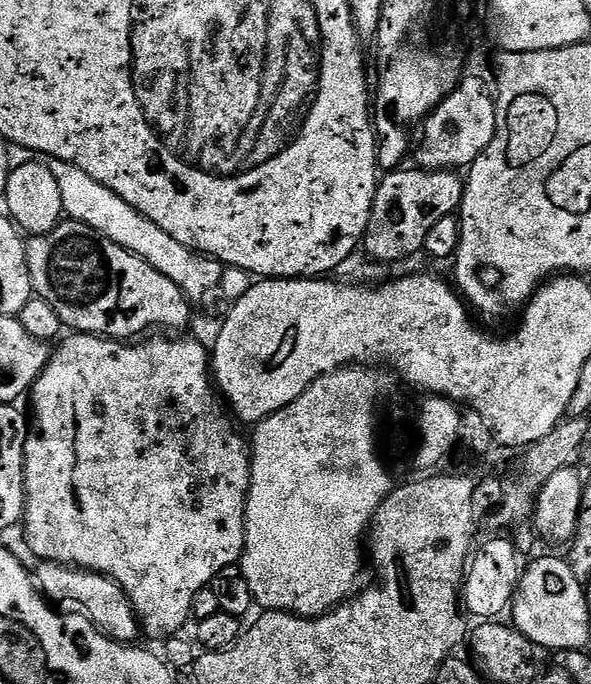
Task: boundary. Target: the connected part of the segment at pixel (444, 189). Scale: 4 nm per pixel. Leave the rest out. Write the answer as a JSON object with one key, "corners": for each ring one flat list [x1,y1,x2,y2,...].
{"corners":[[392,170,376,185,376,197,372,203,372,217,364,231,363,251,368,251,376,260,392,264,404,260,415,252,423,253,427,235,432,227,447,216,453,215,465,203,464,184,455,171,404,172]]}

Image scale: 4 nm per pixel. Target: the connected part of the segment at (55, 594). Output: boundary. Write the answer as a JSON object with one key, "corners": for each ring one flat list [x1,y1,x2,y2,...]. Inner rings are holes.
{"corners":[[44,562,39,567,40,569,35,569,34,572,35,583,59,611,74,616,85,616,91,624,95,624,100,631,114,640,132,642,135,641,136,635,141,635,142,625,132,608,132,603,115,580,101,576,98,572,86,572,62,564]]}

